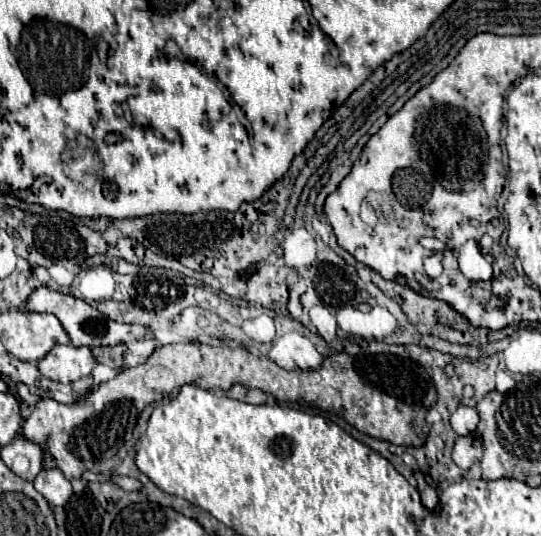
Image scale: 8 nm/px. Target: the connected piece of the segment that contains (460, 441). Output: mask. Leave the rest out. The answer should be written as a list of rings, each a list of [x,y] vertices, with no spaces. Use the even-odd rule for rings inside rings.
[[[471,435],[457,437],[451,457],[461,469],[469,469],[473,463],[479,463],[481,457],[483,457],[481,441],[477,437],[471,437]]]

